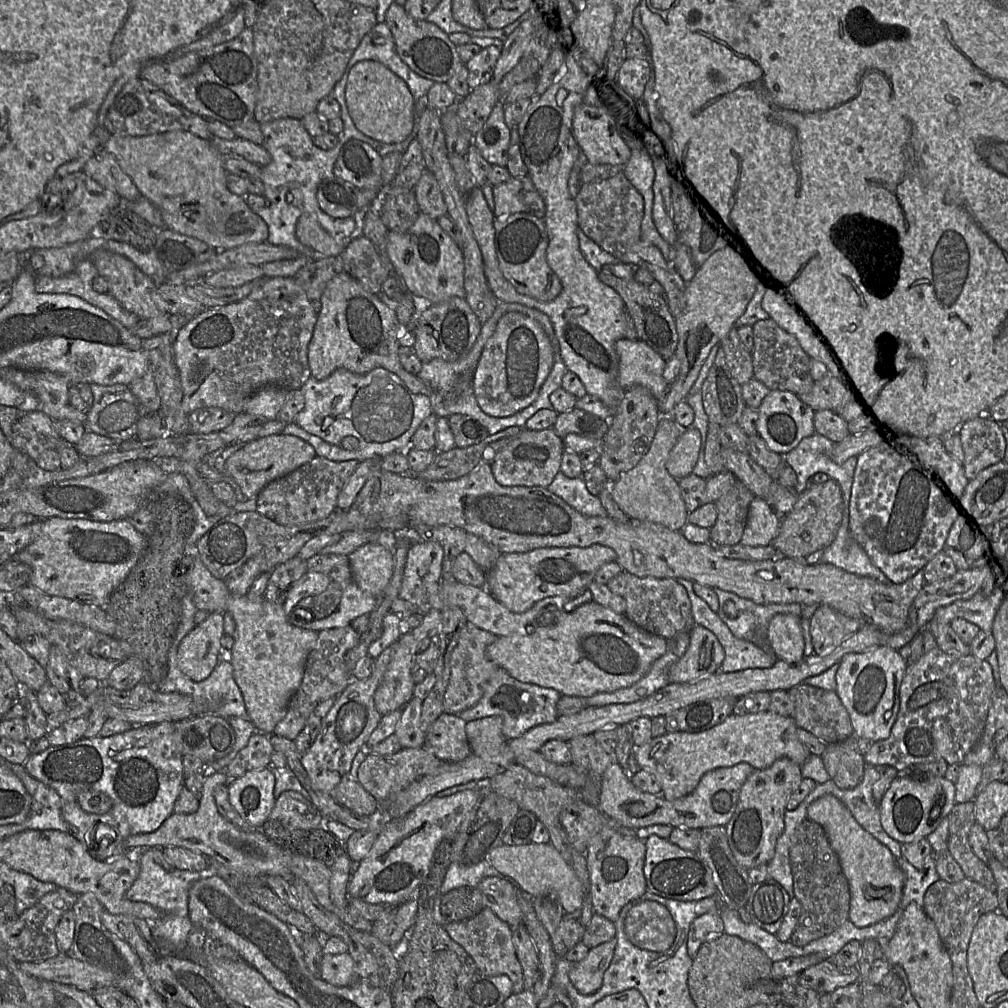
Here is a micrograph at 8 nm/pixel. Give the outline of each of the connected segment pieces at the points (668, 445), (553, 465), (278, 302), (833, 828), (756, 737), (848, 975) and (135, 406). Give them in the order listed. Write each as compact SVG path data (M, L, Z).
M661 416L646 455L617 481L610 482L612 498L632 521L653 522L677 531L682 531L687 523L689 512L682 498L678 480L666 469L669 454L681 433L682 428L670 416Z
M524 427L520 434L497 454L490 466L494 478L503 486L547 488L560 471L564 450L563 440L553 428L529 430Z
M270 277L263 284L254 289L246 298L239 302L206 308L201 313L187 321L179 330L174 332L174 362L179 371L183 399L181 408L187 414L203 407L216 407L233 413L242 413L246 400L257 390L265 386L277 386L289 391L299 390L305 382L312 376L308 364L308 346L312 339L314 327L318 319L317 311L307 298L304 289L296 283L293 277Z
M827 794L815 800L808 808L809 820L820 824L836 852L842 871L849 883L849 919L859 928L871 926L890 917L899 907L905 876L891 851L853 817L837 797Z
M771 711L737 715L732 713L722 723L701 732L674 732L652 738L644 745L634 748L634 755L640 769L646 770L659 780L662 796L675 800L690 794L707 772L719 767L731 767L741 762L749 763L754 769L770 767L776 760L786 757L803 765L811 755L798 738L798 726L793 717L782 716Z
M823 960L799 974L799 985L814 989L819 994L833 993L836 989L858 981L858 966L842 967L831 960Z
M89 384L93 393L93 405L86 412L86 432L103 435L119 442L133 439L137 433L138 422L149 413L141 402L130 391L125 384L100 385Z

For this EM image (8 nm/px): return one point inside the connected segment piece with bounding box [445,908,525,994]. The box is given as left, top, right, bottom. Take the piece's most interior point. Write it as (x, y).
(486, 938)

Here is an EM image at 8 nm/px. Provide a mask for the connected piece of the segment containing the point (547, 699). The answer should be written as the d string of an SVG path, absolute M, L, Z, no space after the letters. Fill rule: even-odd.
M497 668L489 678L478 703L457 715L466 723L489 716L500 716L503 719L503 735L511 740L521 737L536 726L553 723L558 718L556 705L560 697L561 694L555 689L523 683L503 668Z

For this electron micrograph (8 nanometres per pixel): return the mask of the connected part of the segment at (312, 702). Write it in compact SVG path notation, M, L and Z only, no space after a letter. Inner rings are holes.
M351 625L318 632L316 644L306 660L302 682L289 702L285 717L275 726L274 734L295 740L316 706L322 701L338 697L342 693L353 680L352 674L345 664L345 655L359 643L360 637L361 634L355 631Z

